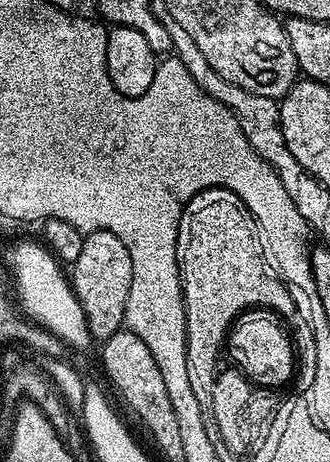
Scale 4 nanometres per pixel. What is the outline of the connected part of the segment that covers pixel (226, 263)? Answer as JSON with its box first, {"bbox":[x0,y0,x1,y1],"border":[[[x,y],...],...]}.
{"bbox":[176,186,299,384],"border":[[[211,186],[193,194],[182,208],[176,240],[178,274],[182,277],[182,302],[186,305],[186,355],[188,356],[188,384],[208,384],[200,378],[216,374],[216,356],[223,347],[226,331],[239,314],[251,308],[265,308],[283,319],[291,320],[298,314],[299,303],[289,286],[282,281],[279,271],[268,261],[256,233],[254,219],[242,198],[223,186]]]}

